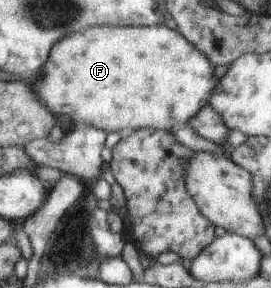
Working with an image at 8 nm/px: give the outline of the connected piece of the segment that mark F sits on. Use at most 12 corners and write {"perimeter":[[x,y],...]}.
{"perimeter":[[90,26],[34,91],[108,133],[188,126],[221,82],[180,30]]}

